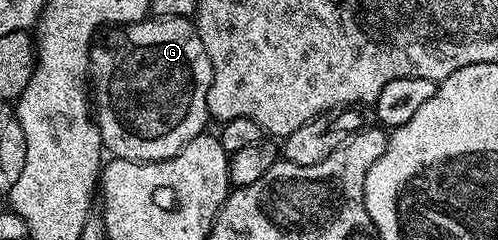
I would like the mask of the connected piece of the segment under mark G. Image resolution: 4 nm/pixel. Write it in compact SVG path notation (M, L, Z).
M170 16L164 18L146 18L140 20L138 24L127 24L110 32L113 33L106 38L105 44L101 44L101 42L94 43L93 47L89 50L89 63L93 75L91 80L91 100L95 105L95 119L104 151L110 157L119 160L148 162L171 158L179 150L183 150L183 146L187 146L187 142L191 142L196 136L202 135L206 131L205 123L210 123L211 120L209 107L207 106L207 94L213 81L211 58L207 58L207 50L199 38L194 21L183 16L179 18L171 18Z

